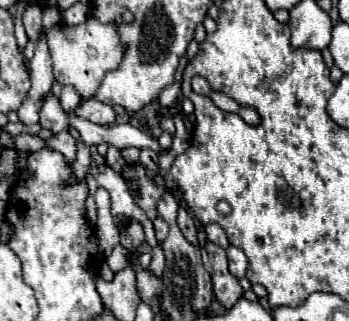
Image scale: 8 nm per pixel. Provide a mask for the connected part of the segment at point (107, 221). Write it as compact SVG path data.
M97 190L97 226L95 234L99 234L99 250L103 250L103 260L111 254L111 250L119 244L119 228L111 216L109 210L109 192L107 190Z

